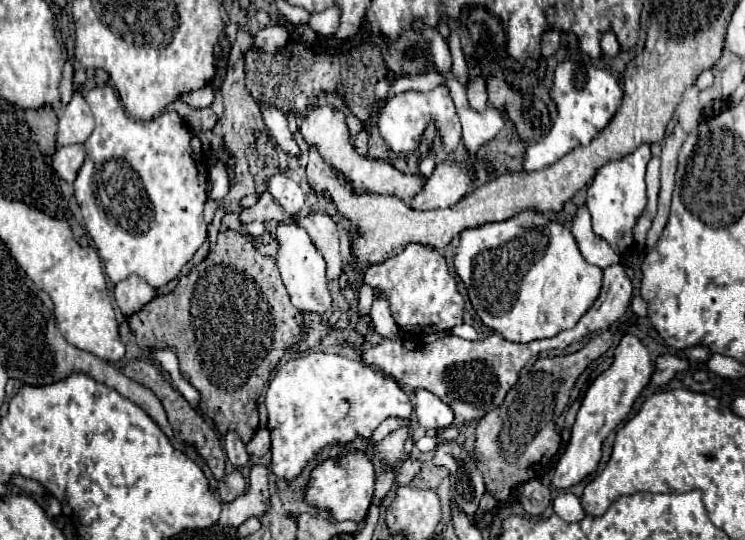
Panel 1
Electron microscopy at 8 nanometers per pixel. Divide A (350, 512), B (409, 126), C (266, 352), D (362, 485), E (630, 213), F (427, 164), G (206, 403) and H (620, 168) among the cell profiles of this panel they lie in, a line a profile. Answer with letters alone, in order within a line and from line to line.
A D
B
C G
E H
F

